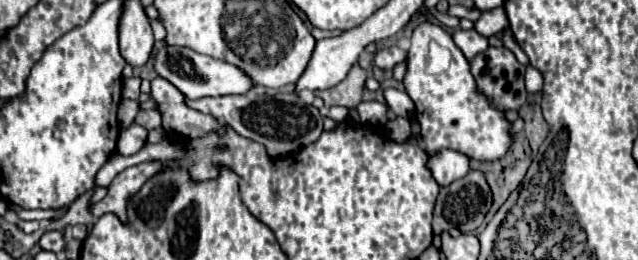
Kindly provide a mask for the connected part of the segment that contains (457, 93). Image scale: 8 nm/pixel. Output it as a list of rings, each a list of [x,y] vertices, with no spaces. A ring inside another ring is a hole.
[[[423,22],[413,30],[403,86],[415,104],[415,118],[421,126],[421,142],[427,154],[437,154],[449,148],[473,160],[493,162],[503,158],[511,148],[511,122],[505,118],[505,112],[499,112],[491,100],[487,100],[487,96],[475,88],[475,78],[469,72],[469,60],[455,46],[451,34],[445,28]],[[431,40],[449,48],[453,54],[451,66],[441,74],[427,72]]]

